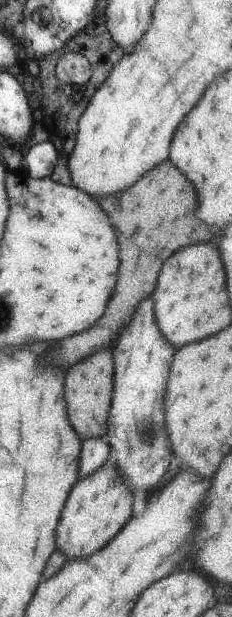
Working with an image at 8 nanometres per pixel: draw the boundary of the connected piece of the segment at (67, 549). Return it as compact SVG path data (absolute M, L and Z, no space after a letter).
M111 462L102 464L94 475L82 477L66 497L56 525L56 547L70 557L88 557L98 551L130 519L133 493Z

